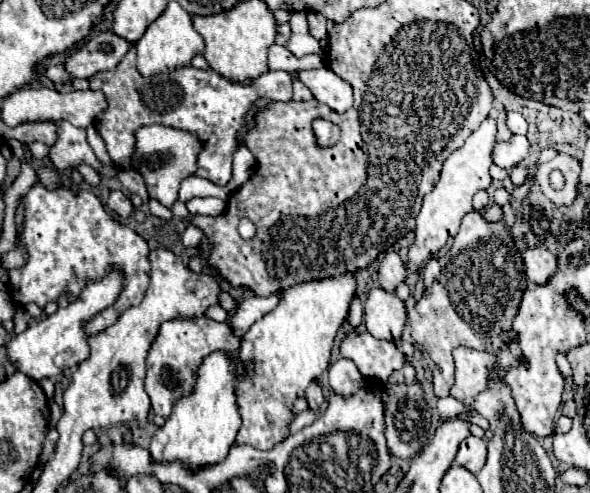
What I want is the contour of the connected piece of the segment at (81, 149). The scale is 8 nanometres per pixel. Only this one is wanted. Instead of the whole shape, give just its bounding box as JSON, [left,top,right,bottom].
[48,122,102,172]

